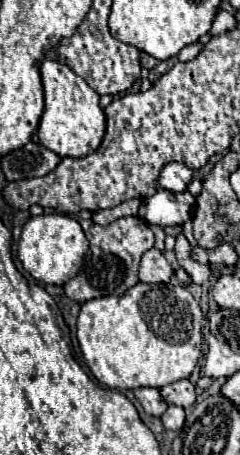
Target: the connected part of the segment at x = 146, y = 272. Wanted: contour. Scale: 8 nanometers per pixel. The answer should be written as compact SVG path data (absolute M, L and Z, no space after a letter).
M152 247L142 255L142 263L140 263L140 281L142 283L168 283L172 275L174 275L174 269L166 261L166 257L160 249Z

